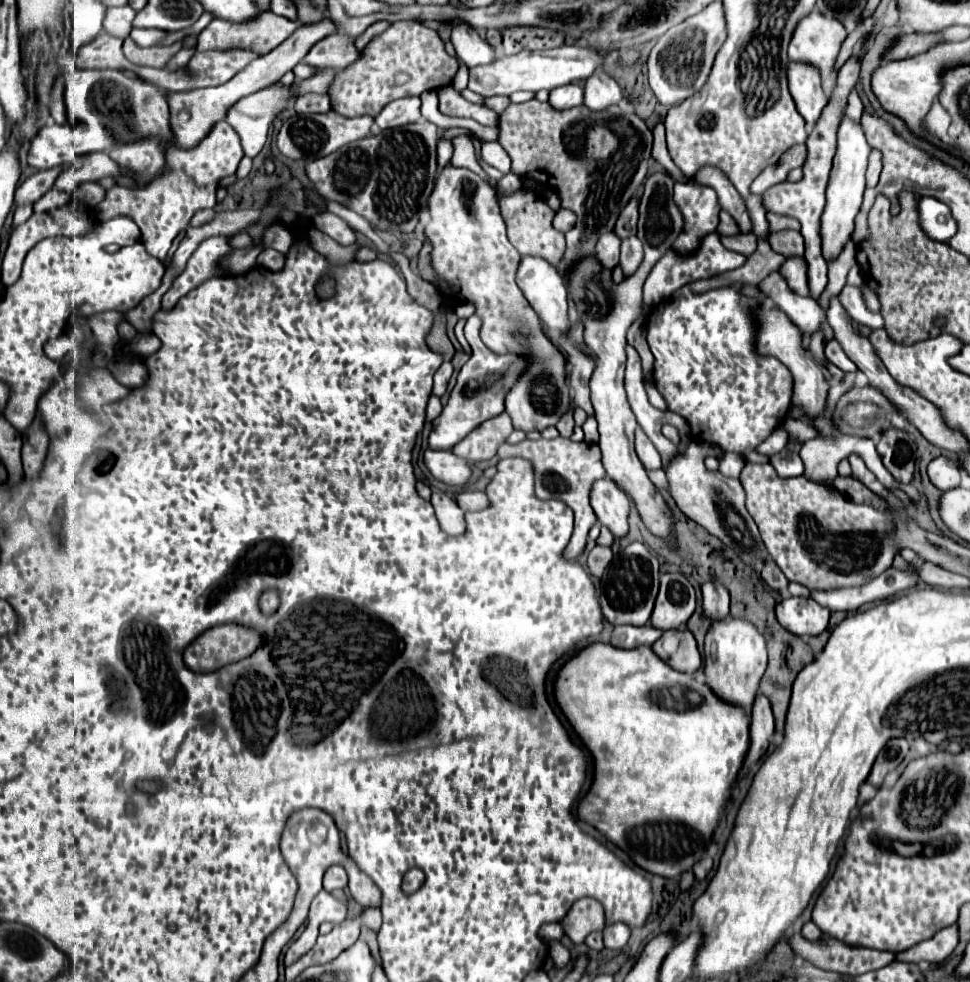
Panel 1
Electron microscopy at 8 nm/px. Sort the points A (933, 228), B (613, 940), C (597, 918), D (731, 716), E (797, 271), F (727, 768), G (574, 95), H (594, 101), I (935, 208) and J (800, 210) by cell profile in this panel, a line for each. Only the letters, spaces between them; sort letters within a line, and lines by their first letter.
A I
B
C
D F
E
G
H
J

